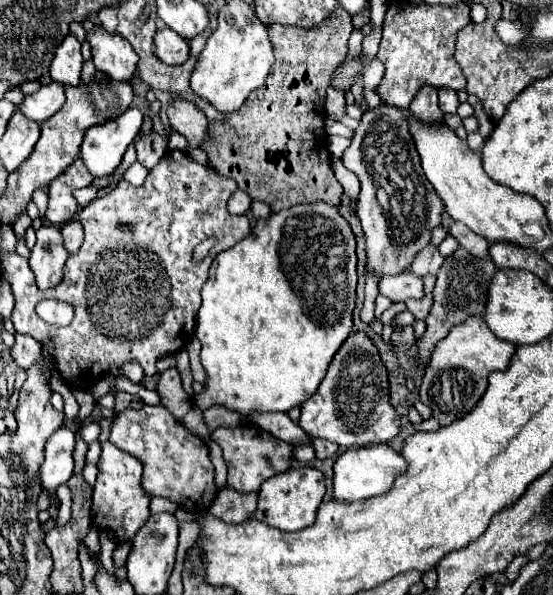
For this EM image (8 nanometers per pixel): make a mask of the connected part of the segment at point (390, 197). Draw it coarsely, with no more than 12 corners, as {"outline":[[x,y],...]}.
{"outline":[[406,110],[360,118],[362,182],[366,268],[404,272],[442,224]]}

